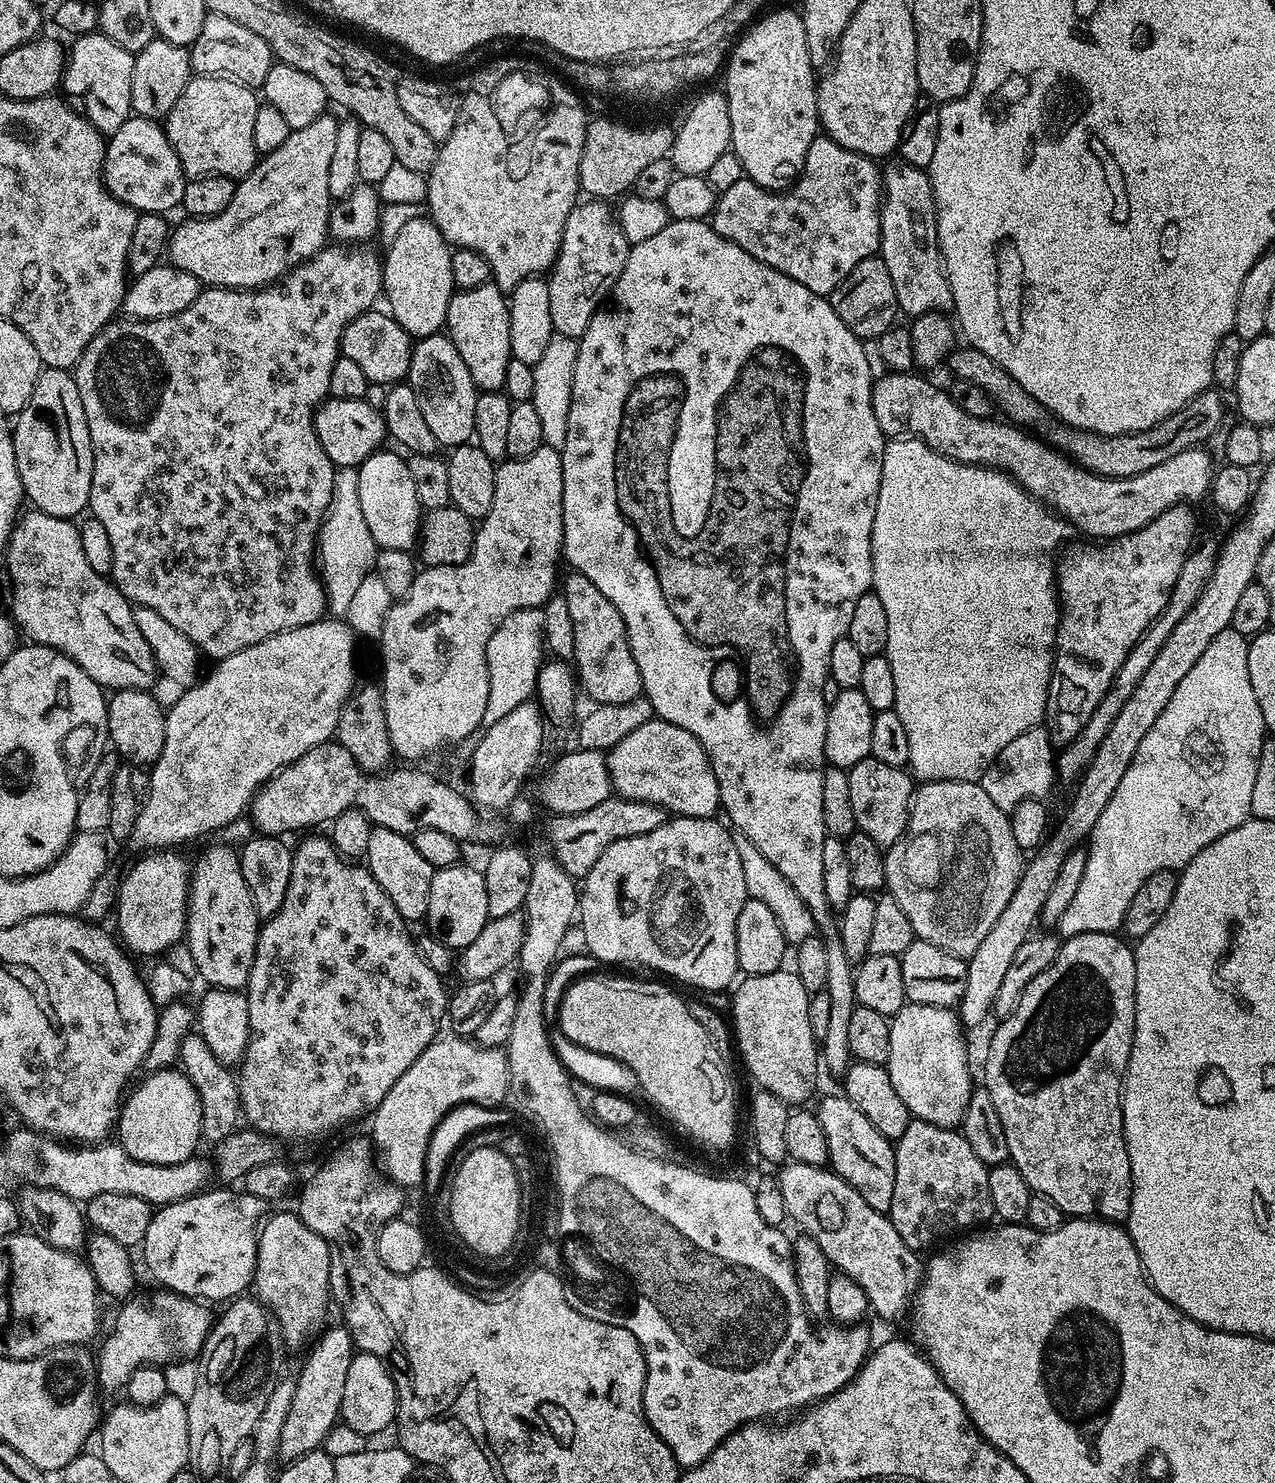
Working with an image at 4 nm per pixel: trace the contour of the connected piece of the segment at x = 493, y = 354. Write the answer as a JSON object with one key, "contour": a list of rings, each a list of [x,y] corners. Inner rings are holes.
{"contour":[[[494,282],[453,291],[446,314],[446,335],[452,340],[480,392],[498,392],[506,382],[510,350],[508,296]]]}

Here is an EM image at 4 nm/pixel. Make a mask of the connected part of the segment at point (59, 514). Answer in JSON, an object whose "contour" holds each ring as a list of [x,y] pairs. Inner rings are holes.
{"contour":[[[45,367],[38,382],[34,382],[30,402],[26,402],[15,420],[12,445],[27,503],[35,511],[45,512],[54,518],[79,517],[79,512],[88,508],[94,458],[75,375],[63,368]]]}

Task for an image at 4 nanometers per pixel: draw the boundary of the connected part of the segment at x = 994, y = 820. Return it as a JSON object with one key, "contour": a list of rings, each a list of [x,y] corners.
{"contour":[[[929,780],[921,783],[913,791],[912,808],[908,812],[906,830],[902,834],[900,841],[884,853],[884,865],[886,866],[884,883],[887,895],[892,896],[894,902],[898,902],[898,906],[902,906],[902,911],[906,913],[906,918],[910,918],[912,935],[915,939],[925,940],[930,942],[930,946],[938,946],[950,954],[965,958],[972,956],[974,950],[978,950],[978,945],[982,942],[982,938],[986,938],[986,934],[994,926],[998,914],[1002,914],[1002,910],[1006,910],[1006,902],[1010,902],[1010,898],[1020,881],[1020,873],[1022,871],[1022,859],[1020,860],[1020,856],[1022,856],[1022,849],[1018,846],[1018,842],[1014,842],[1014,830],[1010,830],[1008,817],[1009,813],[999,809],[994,804],[993,799],[982,790],[982,786],[975,780]]]}

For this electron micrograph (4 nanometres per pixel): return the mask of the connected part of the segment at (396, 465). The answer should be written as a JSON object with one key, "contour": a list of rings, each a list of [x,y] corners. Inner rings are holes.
{"contour":[[[381,450],[366,458],[356,469],[358,474],[358,499],[362,506],[362,518],[370,526],[370,534],[380,548],[411,549],[420,535],[422,509],[418,494],[414,494],[414,482],[410,478],[408,461],[399,451]]]}

